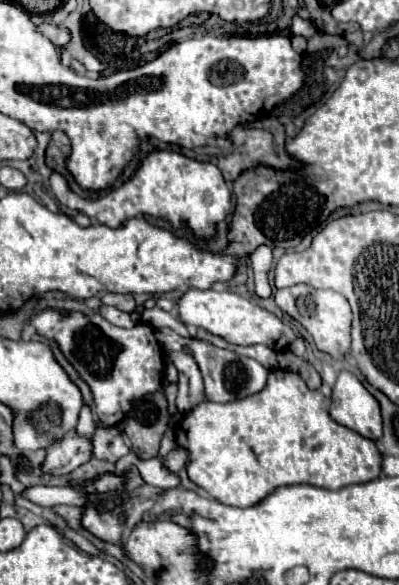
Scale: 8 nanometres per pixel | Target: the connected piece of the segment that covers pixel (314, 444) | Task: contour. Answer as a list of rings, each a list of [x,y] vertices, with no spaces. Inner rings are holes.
[[[281,368],[271,370],[267,386],[253,396],[227,404],[203,400],[199,406],[195,406],[183,416],[175,430],[179,446],[185,448],[191,458],[187,466],[191,480],[203,490],[207,490],[211,498],[223,504],[249,508],[259,504],[265,496],[271,494],[271,490],[279,486],[311,484],[319,488],[337,490],[349,484],[361,484],[379,478],[383,454],[377,450],[373,440],[367,440],[357,432],[351,432],[349,428],[331,420],[327,408],[329,402],[331,400],[325,398],[321,392],[309,390],[299,374]],[[241,414],[247,414],[247,426],[245,422],[241,422],[243,428],[239,430],[237,420],[245,420]]]

